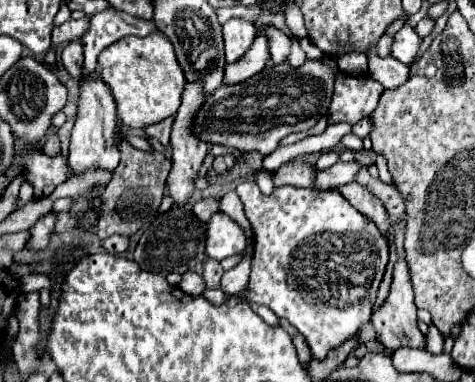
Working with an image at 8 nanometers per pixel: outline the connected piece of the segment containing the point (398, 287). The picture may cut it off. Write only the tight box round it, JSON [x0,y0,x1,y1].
[372,261,426,351]

